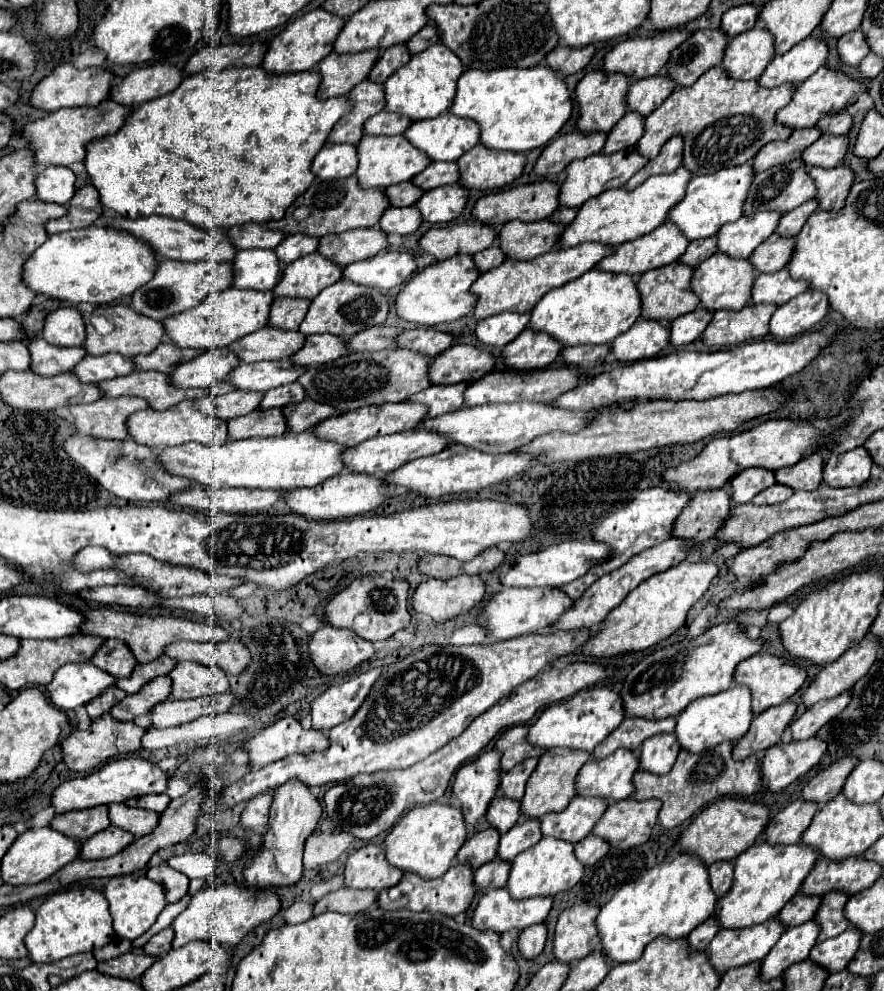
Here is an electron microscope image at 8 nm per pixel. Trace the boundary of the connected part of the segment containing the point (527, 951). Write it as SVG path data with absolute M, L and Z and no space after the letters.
M534 924L534 926L524 928L520 934L520 940L518 940L518 948L520 948L522 956L536 958L544 950L546 936L548 936L546 924Z

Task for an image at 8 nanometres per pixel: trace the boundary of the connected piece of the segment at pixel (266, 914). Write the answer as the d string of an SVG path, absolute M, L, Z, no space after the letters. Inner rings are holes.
M238 884L206 886L198 890L198 894L190 900L184 912L180 912L174 918L172 928L176 936L172 946L180 948L190 940L210 940L210 942L224 942L226 946L236 946L250 930L260 926L264 920L270 920L278 910L280 910L280 900L272 890L250 890Z

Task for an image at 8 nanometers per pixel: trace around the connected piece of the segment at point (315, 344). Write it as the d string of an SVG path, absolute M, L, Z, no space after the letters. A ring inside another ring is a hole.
M312 334L308 336L306 346L298 350L298 354L294 354L292 362L300 366L312 366L332 362L346 354L350 354L350 350L346 348L346 338L334 334Z

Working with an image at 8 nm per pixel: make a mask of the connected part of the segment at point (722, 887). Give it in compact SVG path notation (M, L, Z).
M714 862L710 866L710 884L718 896L728 894L734 878L734 862Z

